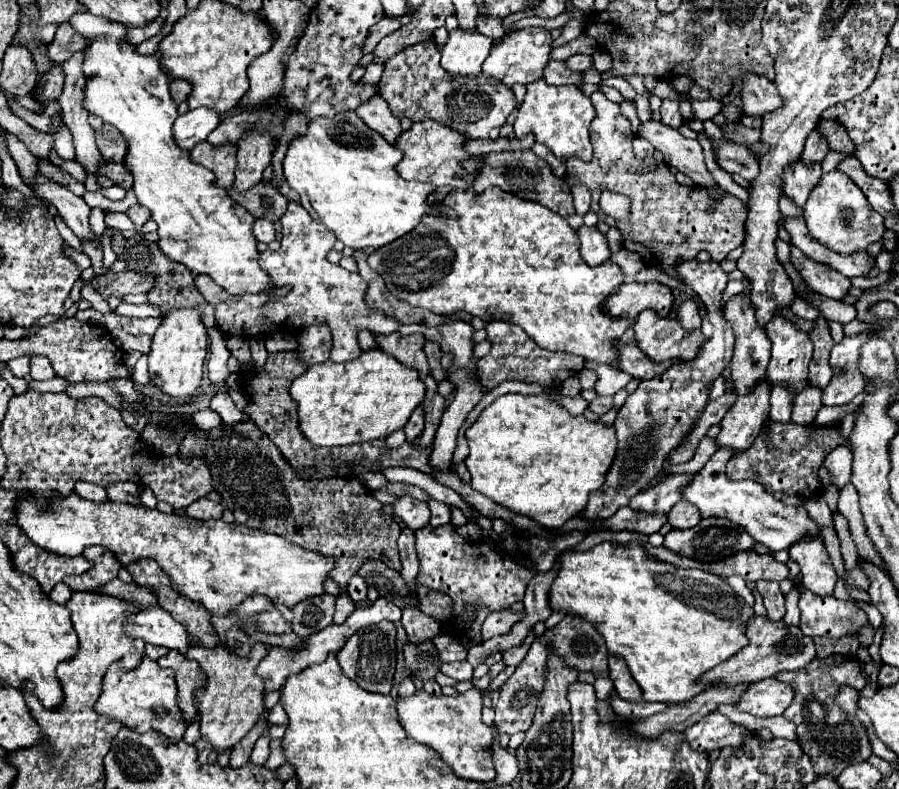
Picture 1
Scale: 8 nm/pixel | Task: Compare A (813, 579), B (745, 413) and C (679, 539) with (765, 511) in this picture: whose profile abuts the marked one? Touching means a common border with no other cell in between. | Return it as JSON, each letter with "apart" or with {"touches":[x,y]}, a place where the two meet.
{"A":{"touches":[803,540]},"B":{"touches":[728,447]},"C":{"touches":[746,532]}}

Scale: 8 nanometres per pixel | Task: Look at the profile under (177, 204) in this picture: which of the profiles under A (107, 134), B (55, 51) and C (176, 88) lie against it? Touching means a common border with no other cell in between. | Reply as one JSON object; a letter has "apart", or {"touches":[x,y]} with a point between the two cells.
{"A":{"touches":[122,136]},"B":{"touches":[81,33]},"C":{"touches":[170,93]}}

